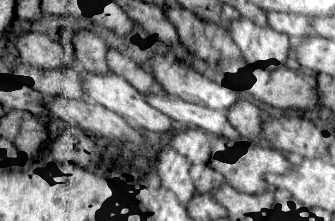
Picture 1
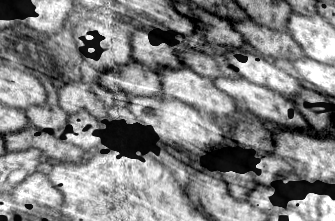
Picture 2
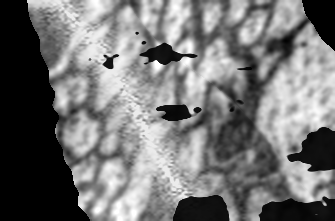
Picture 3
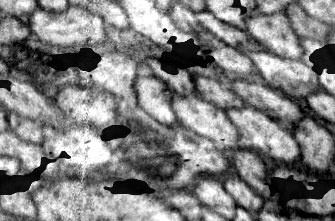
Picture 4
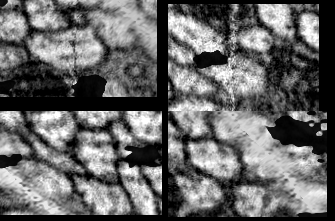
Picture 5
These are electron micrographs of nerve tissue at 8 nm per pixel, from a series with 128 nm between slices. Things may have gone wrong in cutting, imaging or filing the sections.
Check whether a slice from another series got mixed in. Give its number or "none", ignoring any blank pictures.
none

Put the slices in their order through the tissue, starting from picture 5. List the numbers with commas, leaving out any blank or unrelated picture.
5, 4, 3, 2, 1

